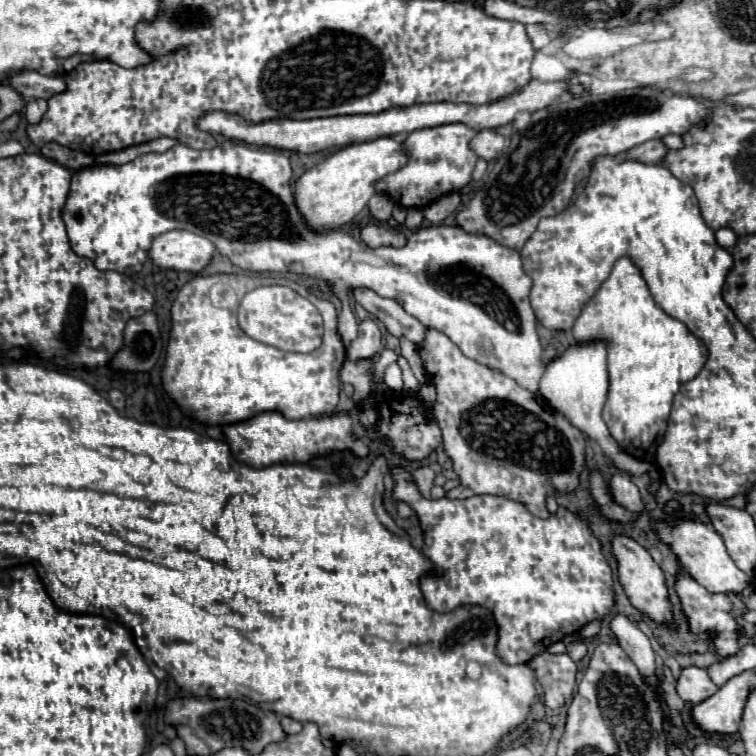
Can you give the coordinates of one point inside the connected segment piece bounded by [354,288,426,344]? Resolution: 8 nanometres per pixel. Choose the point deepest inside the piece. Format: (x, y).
(389, 312)

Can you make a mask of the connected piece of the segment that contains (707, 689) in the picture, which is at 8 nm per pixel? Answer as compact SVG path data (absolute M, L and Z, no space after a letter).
M686 666L680 670L676 690L684 702L698 704L698 702L710 698L718 690L718 686L710 680L708 670L696 668L696 666Z

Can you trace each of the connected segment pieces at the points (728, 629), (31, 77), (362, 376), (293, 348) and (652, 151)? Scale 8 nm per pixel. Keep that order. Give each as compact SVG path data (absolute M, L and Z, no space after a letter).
M680 576L676 582L676 592L682 600L682 608L690 620L692 632L710 632L714 634L714 644L716 644L716 652L720 656L732 656L736 654L738 646L738 638L740 638L740 628L734 620L734 616L730 614L730 598L724 594L710 594L704 586L700 586L696 580L692 580L690 576Z
M28 72L28 74L16 74L16 78L12 78L12 88L16 88L24 98L48 100L64 92L66 82L64 78L58 78L58 76L42 76L36 72Z
M346 360L340 370L340 380L354 384L354 404L356 406L368 396L368 390L372 384L370 366L372 366L372 360L364 360L364 362Z
M260 286L248 292L240 302L238 322L250 338L286 352L314 352L322 344L320 312L310 300L288 286Z
M660 138L658 140L648 140L648 142L644 142L644 144L626 152L628 158L640 158L640 162L648 162L648 164L662 162L666 154L668 154L668 148Z

